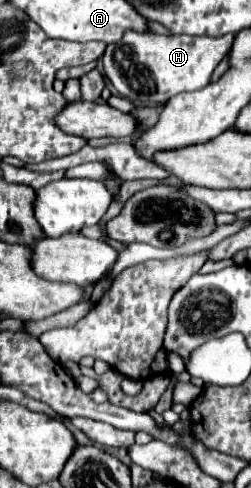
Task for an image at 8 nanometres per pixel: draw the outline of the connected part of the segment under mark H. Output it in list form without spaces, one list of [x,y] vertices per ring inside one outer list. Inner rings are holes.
[[[126,32],[120,42],[108,44],[102,64],[104,64],[104,74],[110,78],[114,88],[118,90],[120,96],[128,98],[134,104],[142,106],[156,106],[168,102],[172,96],[180,92],[190,92],[190,90],[200,90],[210,82],[210,76],[214,68],[224,60],[224,56],[232,48],[232,34],[224,34],[218,38],[208,38],[208,36],[162,36],[154,32]]]

